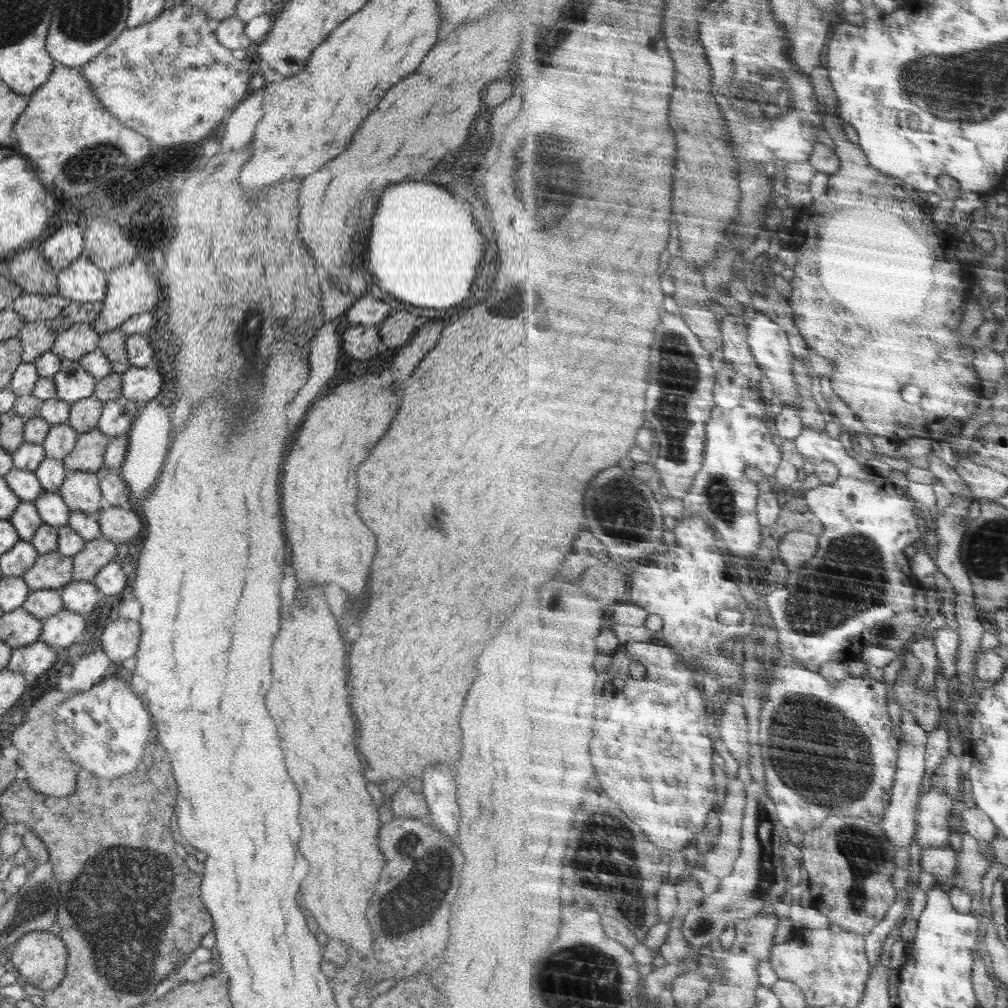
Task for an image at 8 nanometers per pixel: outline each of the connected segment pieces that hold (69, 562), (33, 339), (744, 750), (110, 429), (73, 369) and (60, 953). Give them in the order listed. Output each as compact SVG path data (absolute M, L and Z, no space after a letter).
M57 551L39 555L22 578L30 591L60 591L73 581L73 557L62 556Z
M49 320L25 323L18 332L23 362L33 363L42 353L50 351L58 333L59 330L53 328Z
M739 698L730 699L724 708L724 718L721 724L721 738L730 753L740 762L750 764L750 724L746 710Z
M122 396L103 403L97 429L109 438L127 434L140 413L141 405Z
M64 360L60 369L51 378L54 381L57 397L69 403L93 396L97 380L82 369L78 360Z
M50 931L23 934L11 947L13 969L20 971L32 987L44 991L61 984L67 965L64 941Z

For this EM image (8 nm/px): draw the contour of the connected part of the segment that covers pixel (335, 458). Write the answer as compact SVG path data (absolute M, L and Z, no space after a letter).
M370 374L366 380L358 378L340 384L328 396L316 398L301 422L302 430L292 440L292 448L286 448L281 516L283 535L292 546L292 566L300 586L334 582L350 598L364 594L376 538L356 514L356 468L388 430L398 406L396 388L384 386L380 376Z

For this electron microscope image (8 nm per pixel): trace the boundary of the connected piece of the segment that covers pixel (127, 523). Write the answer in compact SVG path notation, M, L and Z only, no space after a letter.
M104 505L95 515L103 538L112 540L116 544L130 541L142 528L136 508L126 509Z

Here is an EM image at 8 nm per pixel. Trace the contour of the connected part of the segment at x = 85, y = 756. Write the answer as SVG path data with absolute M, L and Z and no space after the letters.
M129 678L101 679L88 691L67 698L55 712L55 735L68 758L92 774L118 778L134 772L146 754L152 722L142 698L129 687Z

